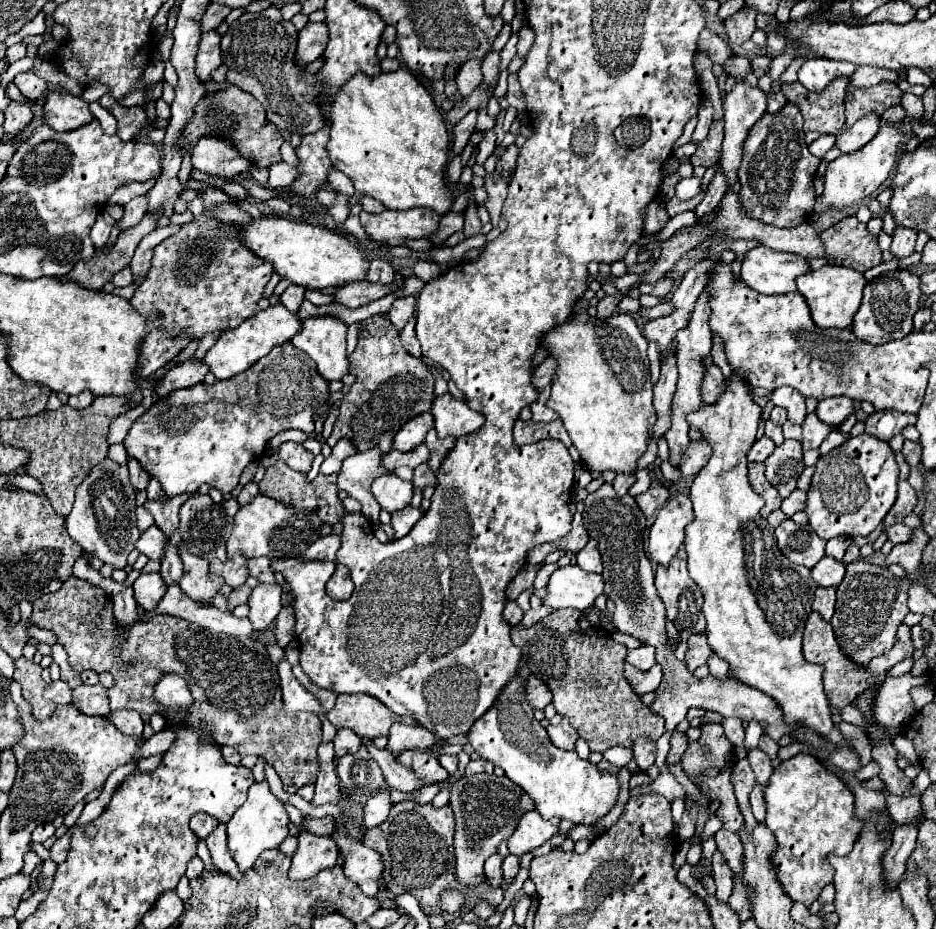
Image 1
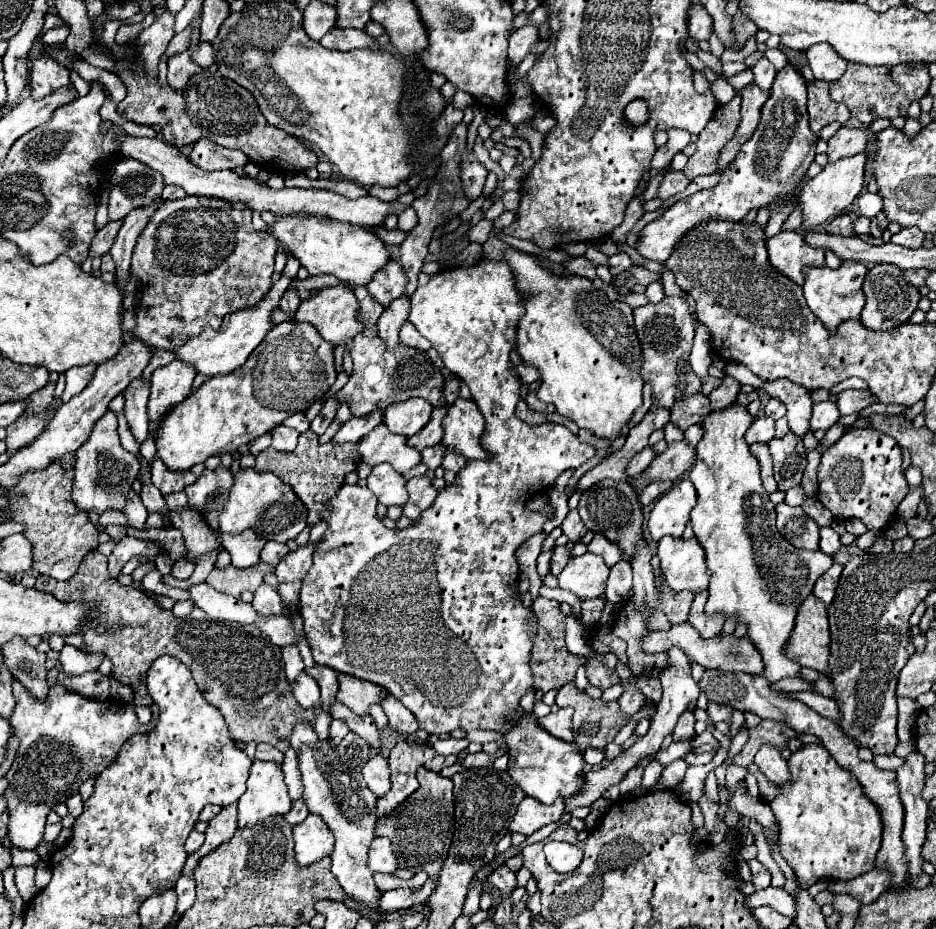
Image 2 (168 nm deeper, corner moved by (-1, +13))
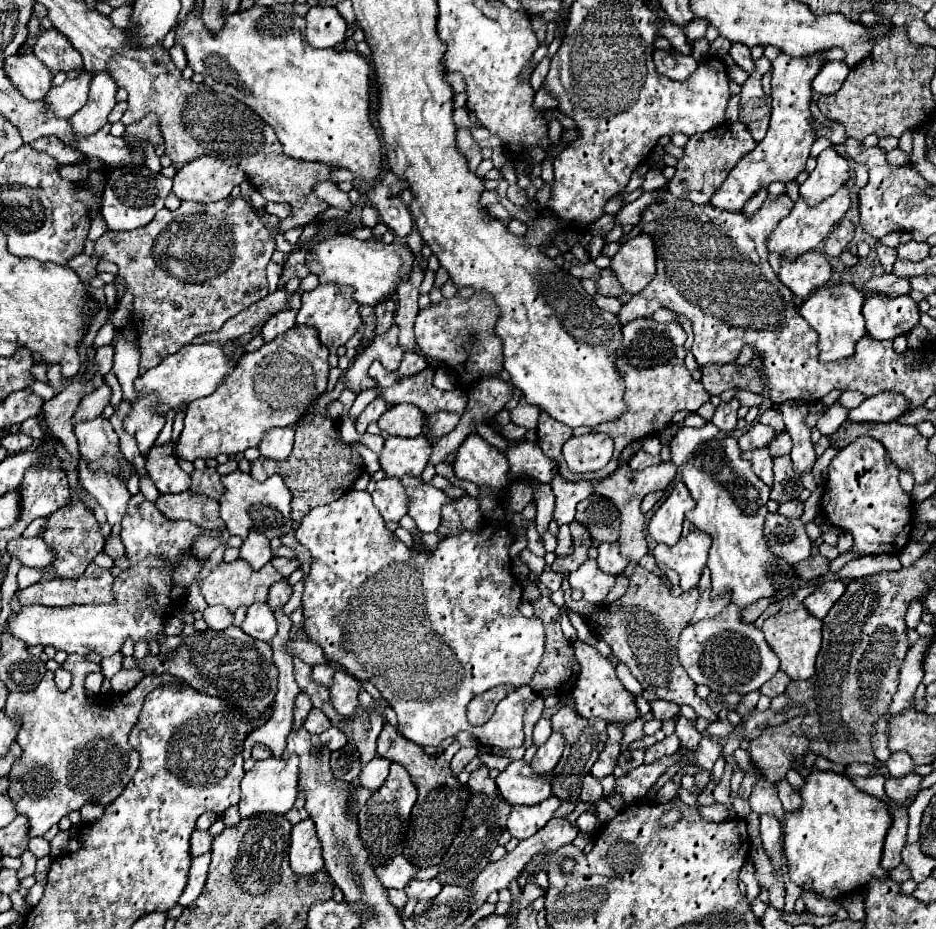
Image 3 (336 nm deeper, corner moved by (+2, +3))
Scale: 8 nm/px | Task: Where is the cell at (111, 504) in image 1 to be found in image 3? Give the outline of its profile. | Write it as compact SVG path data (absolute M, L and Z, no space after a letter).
M102 415L92 421L80 421L74 425L78 437L80 457L88 459L92 467L108 467L116 475L116 467L126 463L120 453L118 435L112 429L112 423Z

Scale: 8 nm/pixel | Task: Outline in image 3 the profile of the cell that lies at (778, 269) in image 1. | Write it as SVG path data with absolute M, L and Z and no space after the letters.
M808 251L804 257L796 263L784 263L780 267L780 281L790 287L790 291L796 297L806 299L810 293L814 293L818 287L826 285L830 281L832 269L826 259L826 255L818 251Z

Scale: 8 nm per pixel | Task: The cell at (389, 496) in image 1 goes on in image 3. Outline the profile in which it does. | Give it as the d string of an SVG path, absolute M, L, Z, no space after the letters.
M386 477L376 483L376 489L372 493L374 505L382 513L384 521L400 521L410 505L410 499L396 477Z

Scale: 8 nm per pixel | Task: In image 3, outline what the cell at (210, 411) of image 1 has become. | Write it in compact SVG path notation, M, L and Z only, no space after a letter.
M308 325L292 327L288 333L278 335L258 351L244 353L212 395L188 403L184 431L174 453L194 461L258 447L264 431L290 427L300 421L312 403L326 391L328 371L328 347L320 343L318 331Z

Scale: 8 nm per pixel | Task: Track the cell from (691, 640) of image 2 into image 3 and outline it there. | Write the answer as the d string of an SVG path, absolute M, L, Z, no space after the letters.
M734 603L714 619L702 619L688 625L678 641L678 657L694 683L706 685L718 693L746 695L760 689L780 669L776 653L768 647L764 633L752 623L744 623L740 619L740 607L736 611Z

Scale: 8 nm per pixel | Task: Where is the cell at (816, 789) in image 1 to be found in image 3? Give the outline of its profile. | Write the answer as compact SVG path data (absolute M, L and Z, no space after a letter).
M818 769L806 777L800 795L804 799L802 809L786 815L784 825L790 879L796 885L812 879L818 895L838 899L868 885L872 879L886 877L886 869L880 865L884 839L892 825L886 801L860 791L846 775Z

